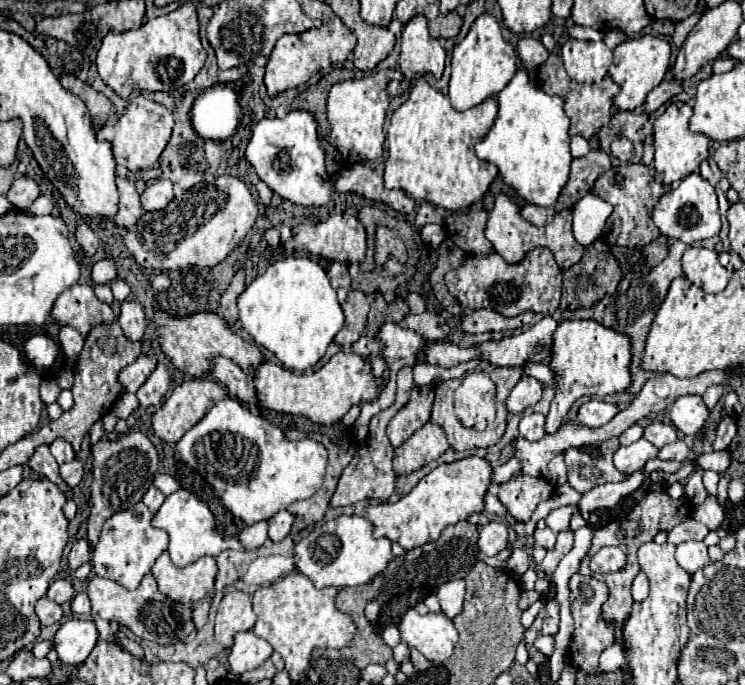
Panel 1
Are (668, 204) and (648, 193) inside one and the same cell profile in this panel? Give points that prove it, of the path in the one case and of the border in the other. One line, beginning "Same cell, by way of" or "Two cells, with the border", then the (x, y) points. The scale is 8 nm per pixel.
Two cells, with the border (661, 235), (661, 231), (653, 222), (652, 213), (655, 204), (663, 196), (664, 190)

